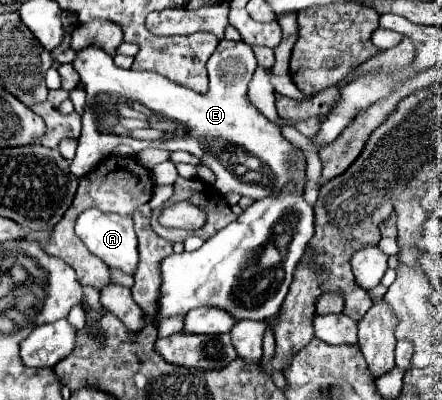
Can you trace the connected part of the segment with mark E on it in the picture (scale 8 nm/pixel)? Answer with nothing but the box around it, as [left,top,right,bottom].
[70,39,294,199]

